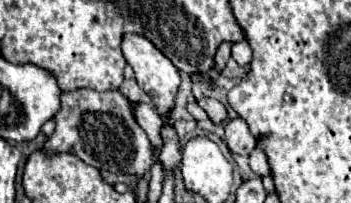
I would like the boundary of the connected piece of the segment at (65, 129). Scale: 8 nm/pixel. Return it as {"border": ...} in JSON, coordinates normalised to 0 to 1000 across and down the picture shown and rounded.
{"border":[[[228,433],[211,453],[177,463],[177,532],[154,571],[160,640],[131,690],[131,749],[211,749],[245,808],[342,857],[387,857],[422,877],[433,788],[433,709],[416,650],[393,621],[370,493],[342,443],[274,453],[256,433]]]}

